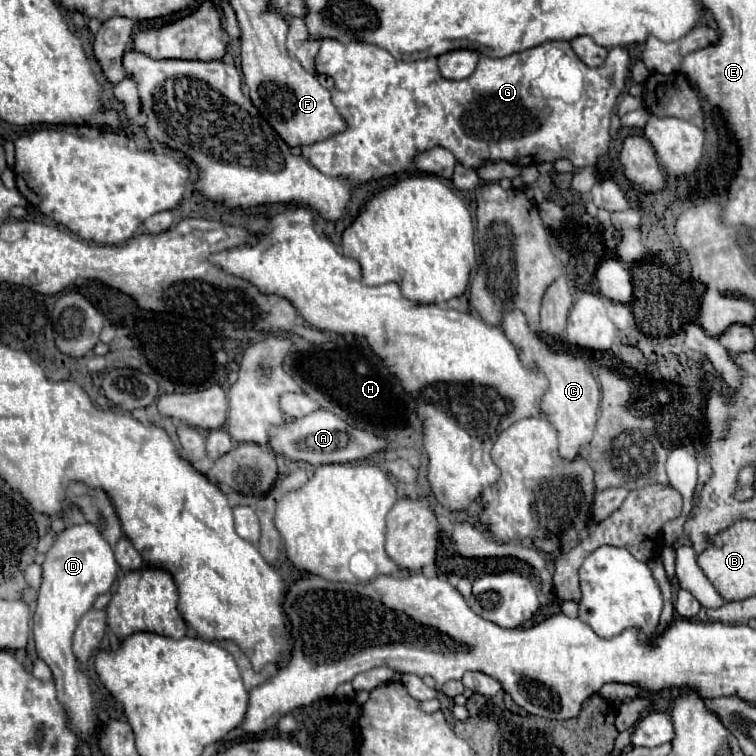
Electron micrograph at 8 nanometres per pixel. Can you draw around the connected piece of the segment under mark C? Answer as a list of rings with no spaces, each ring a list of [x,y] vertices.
[[[518,307],[502,311],[502,327],[504,327],[504,333],[508,333],[508,339],[514,345],[520,345],[524,361],[536,361],[540,365],[540,369],[546,373],[550,387],[548,387],[548,393],[542,397],[540,407],[544,409],[544,413],[548,415],[548,419],[552,421],[552,425],[558,431],[560,455],[564,459],[576,457],[580,453],[580,449],[586,443],[590,443],[592,431],[596,425],[596,417],[598,417],[596,413],[598,413],[598,405],[600,405],[600,389],[598,389],[596,379],[592,377],[592,373],[582,357],[576,357],[574,353],[552,351],[548,347],[548,343],[540,337],[540,333],[530,327],[530,323],[526,321],[526,315]]]

